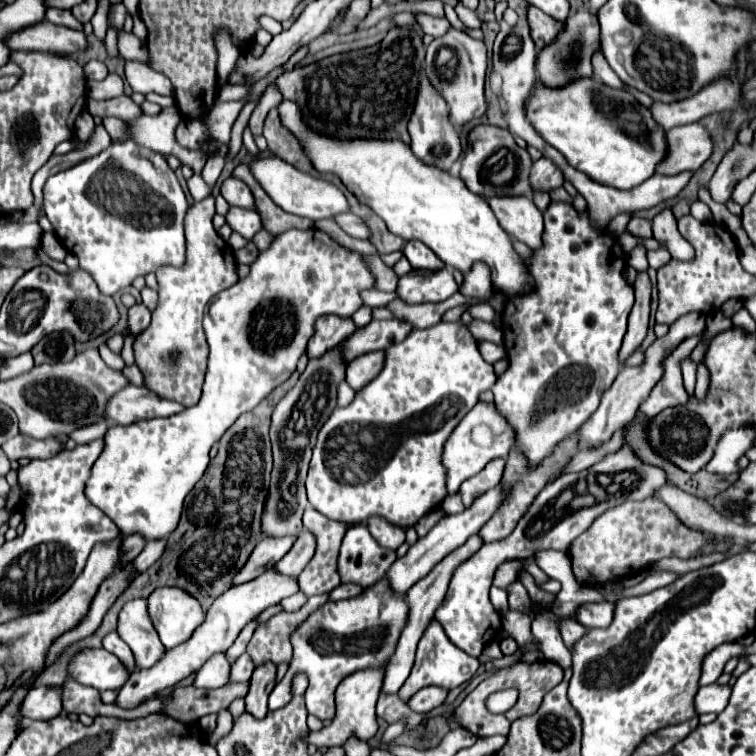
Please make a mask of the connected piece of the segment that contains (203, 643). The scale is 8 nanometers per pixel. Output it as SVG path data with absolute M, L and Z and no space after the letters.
M269 568L267 572L263 572L261 576L257 576L251 582L229 588L227 592L223 592L223 596L217 596L217 600L207 610L207 616L205 616L203 624L193 632L193 636L191 636L191 640L187 640L187 644L179 644L179 646L167 650L157 664L153 664L151 668L137 668L129 676L127 684L121 688L119 696L117 696L117 704L123 706L123 708L135 708L147 696L151 698L155 692L161 692L163 688L175 686L179 680L183 680L189 674L197 672L213 654L225 652L235 642L241 628L251 618L259 616L265 608L269 608L273 604L279 604L283 598L293 596L295 592L299 592L297 578L295 576L283 576L281 572L275 572L275 568Z

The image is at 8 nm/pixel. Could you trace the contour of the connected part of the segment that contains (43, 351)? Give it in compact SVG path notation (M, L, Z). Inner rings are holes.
M53 332L53 334L45 336L45 338L31 350L31 354L33 354L33 358L35 358L35 366L45 364L45 362L49 362L49 364L53 364L53 362L69 362L69 360L75 356L75 340L73 340L73 336L71 336L69 332Z

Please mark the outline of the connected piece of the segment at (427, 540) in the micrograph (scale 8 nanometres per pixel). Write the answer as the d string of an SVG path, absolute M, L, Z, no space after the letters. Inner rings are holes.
M499 484L497 488L493 488L493 490L485 492L483 496L479 496L479 498L473 502L473 506L467 508L465 512L453 514L453 516L445 516L425 538L419 538L419 540L409 548L409 552L407 552L403 558L397 558L397 560L393 562L393 566L391 566L389 572L387 572L387 580L391 582L391 588L393 588L395 592L399 592L399 594L405 594L417 580L421 580L423 576L427 576L427 574L433 570L433 566L435 566L437 562L441 562L449 552L453 552L455 548L459 548L461 544L465 544L469 536L477 534L477 532L481 530L481 526L493 516L493 512L495 512L497 506L501 504L501 500L503 500L503 490L501 490L501 484Z

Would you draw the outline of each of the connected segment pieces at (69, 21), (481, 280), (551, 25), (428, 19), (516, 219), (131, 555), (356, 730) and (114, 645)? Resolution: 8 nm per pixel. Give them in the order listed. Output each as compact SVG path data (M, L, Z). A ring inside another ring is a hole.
M49 8L45 12L45 18L49 22L55 22L55 24L63 24L63 26L69 26L69 28L75 28L75 30L81 30L81 22L75 20L75 16L71 14L71 10L57 10L57 8Z
M475 264L471 272L463 274L463 284L459 286L459 292L467 298L493 298L495 290L491 288L491 270L487 268L487 264Z
M529 6L529 28L531 28L531 38L537 44L537 48L543 48L543 44L551 44L555 36L559 36L559 28L563 28L563 22L551 20L545 12L539 12L539 8Z
M415 14L415 22L423 30L423 34L431 34L435 38L443 36L449 30L447 18L435 18L435 16L429 16L429 14Z
M493 196L487 200L501 228L529 248L541 248L543 234L543 214L537 210L531 198L527 196Z
M125 536L123 554L121 554L121 566L125 566L131 560L135 560L141 554L141 550L145 548L145 542L147 540L143 540L143 536Z
M363 670L349 674L335 692L337 700L337 716L329 726L323 726L319 732L309 732L305 736L305 744L313 744L317 748L331 748L331 746L343 746L349 736L357 736L361 740L369 740L377 732L377 716L375 716L375 704L379 698L383 686L383 672L379 670Z
M109 632L109 634L105 636L103 648L107 648L109 652L113 652L113 654L121 660L121 664L127 668L127 672L133 672L133 670L137 668L135 658L133 658L133 654L131 654L131 648L117 636L117 632Z

